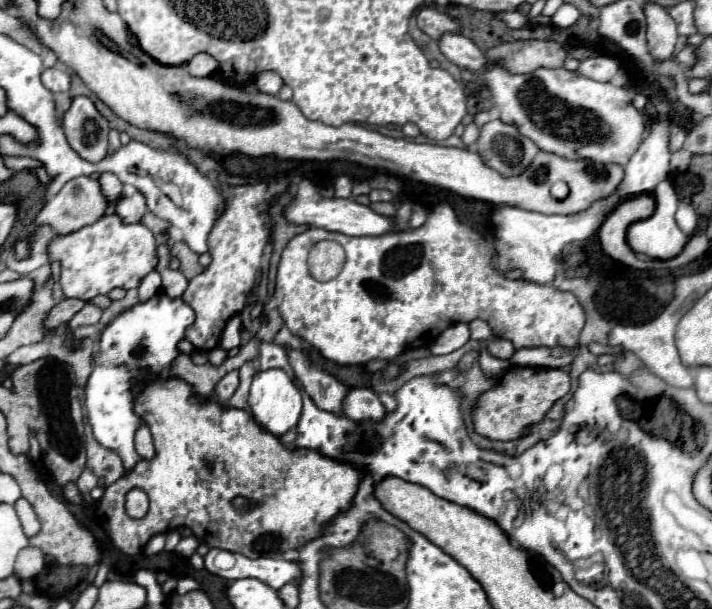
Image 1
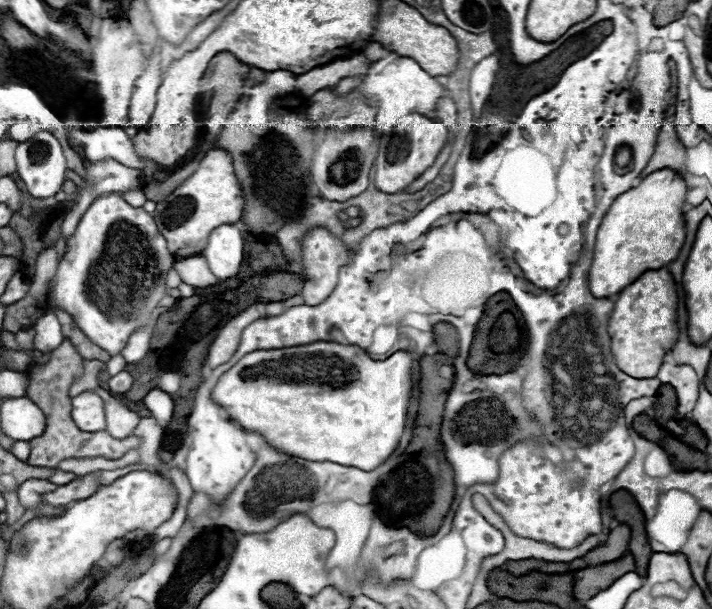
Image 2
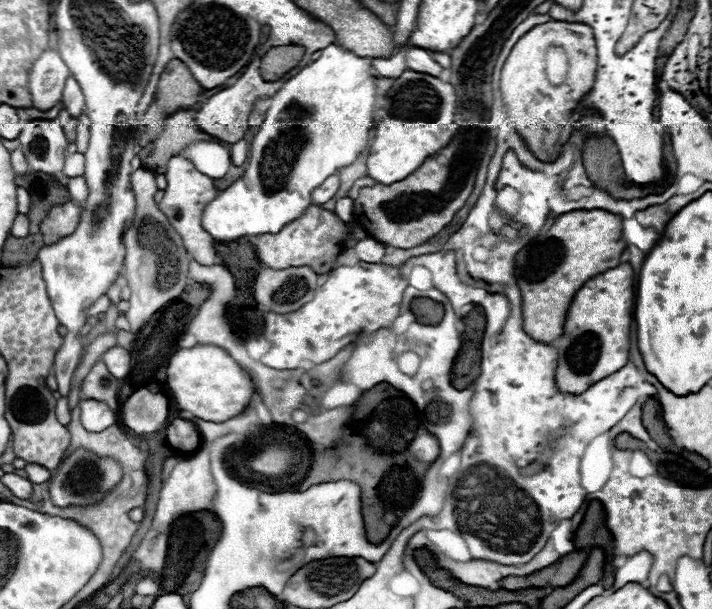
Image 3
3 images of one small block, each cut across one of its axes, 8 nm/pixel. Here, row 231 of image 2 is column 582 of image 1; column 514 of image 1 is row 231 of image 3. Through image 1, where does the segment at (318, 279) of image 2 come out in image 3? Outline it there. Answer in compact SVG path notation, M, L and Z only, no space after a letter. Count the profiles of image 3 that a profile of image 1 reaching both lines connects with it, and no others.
M312 204L300 218L286 224L278 234L252 236L250 244L256 248L260 262L274 270L290 266L310 266L316 274L328 274L336 268L336 260L346 246L346 234L346 224L334 212L322 210Z

